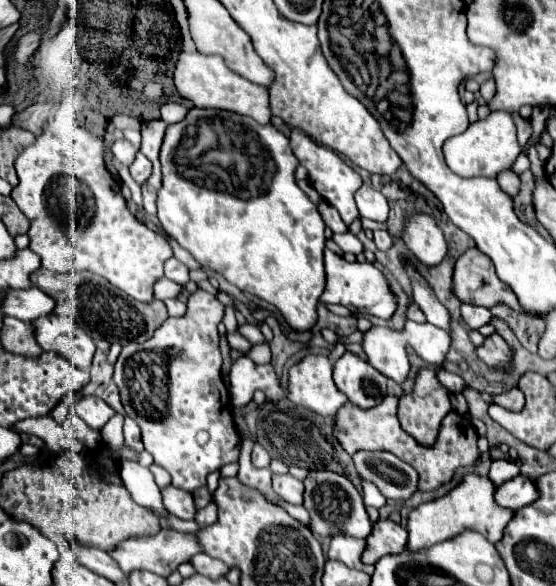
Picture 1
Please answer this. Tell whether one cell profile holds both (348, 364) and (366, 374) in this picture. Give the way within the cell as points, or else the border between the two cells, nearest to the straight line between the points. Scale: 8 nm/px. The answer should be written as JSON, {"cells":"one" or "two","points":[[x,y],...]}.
{"cells":"one","points":[[357,368]]}

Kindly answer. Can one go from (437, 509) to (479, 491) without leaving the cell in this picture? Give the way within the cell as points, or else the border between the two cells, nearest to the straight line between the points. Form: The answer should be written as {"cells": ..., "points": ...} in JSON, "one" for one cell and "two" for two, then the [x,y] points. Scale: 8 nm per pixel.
{"cells":"one","points":[[454,516]]}

